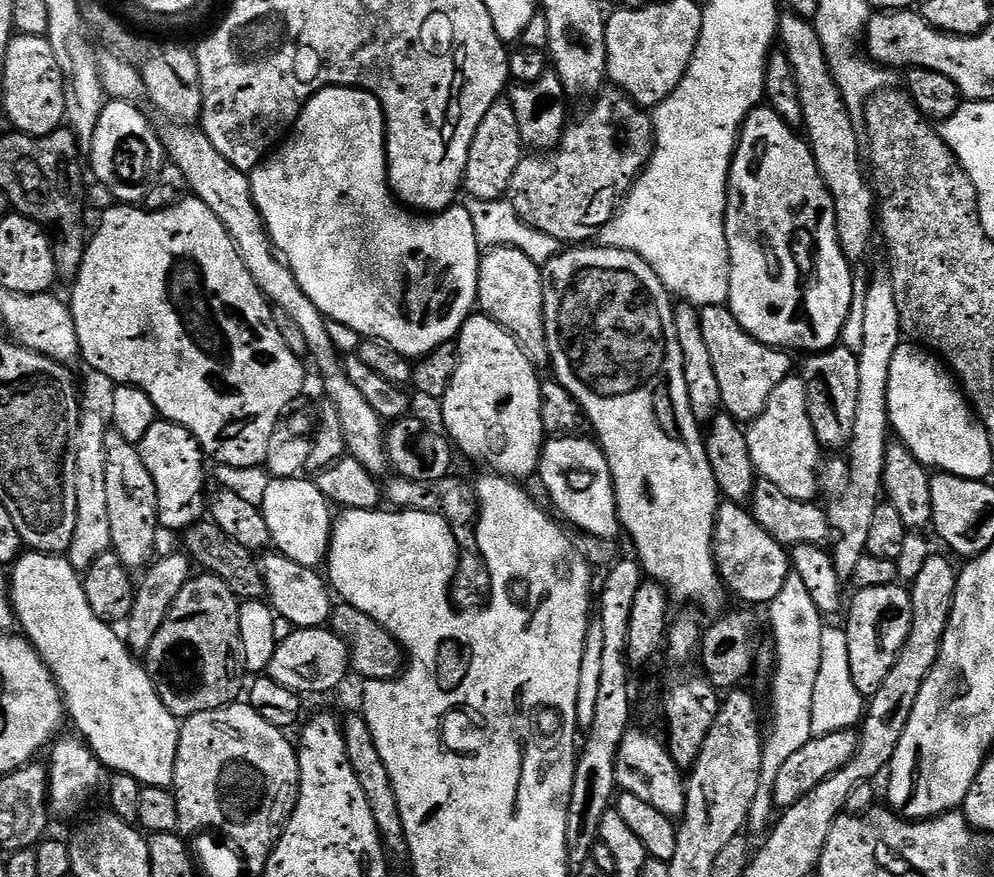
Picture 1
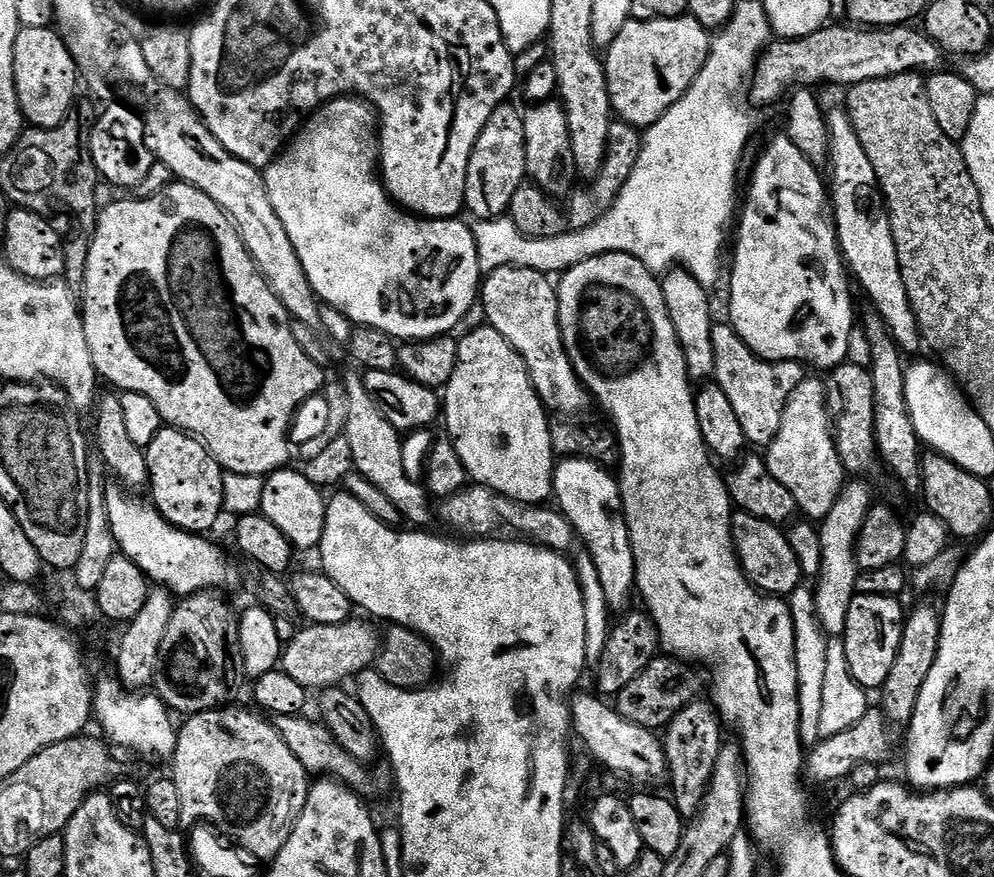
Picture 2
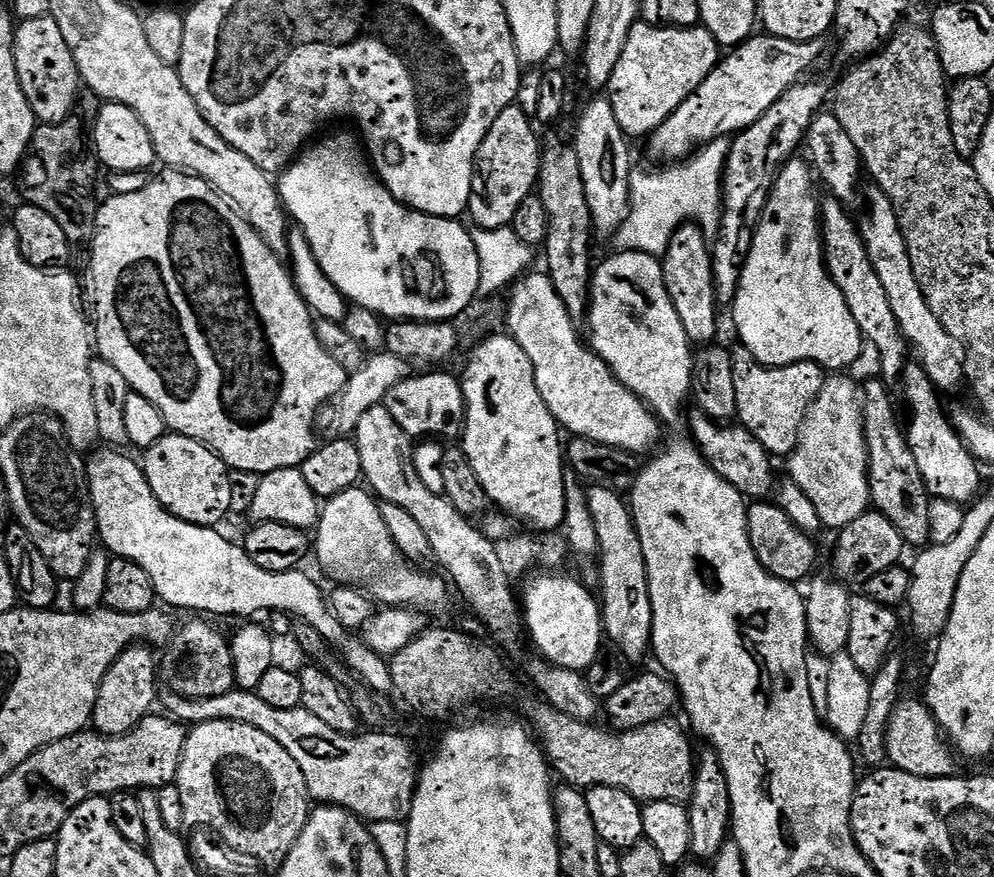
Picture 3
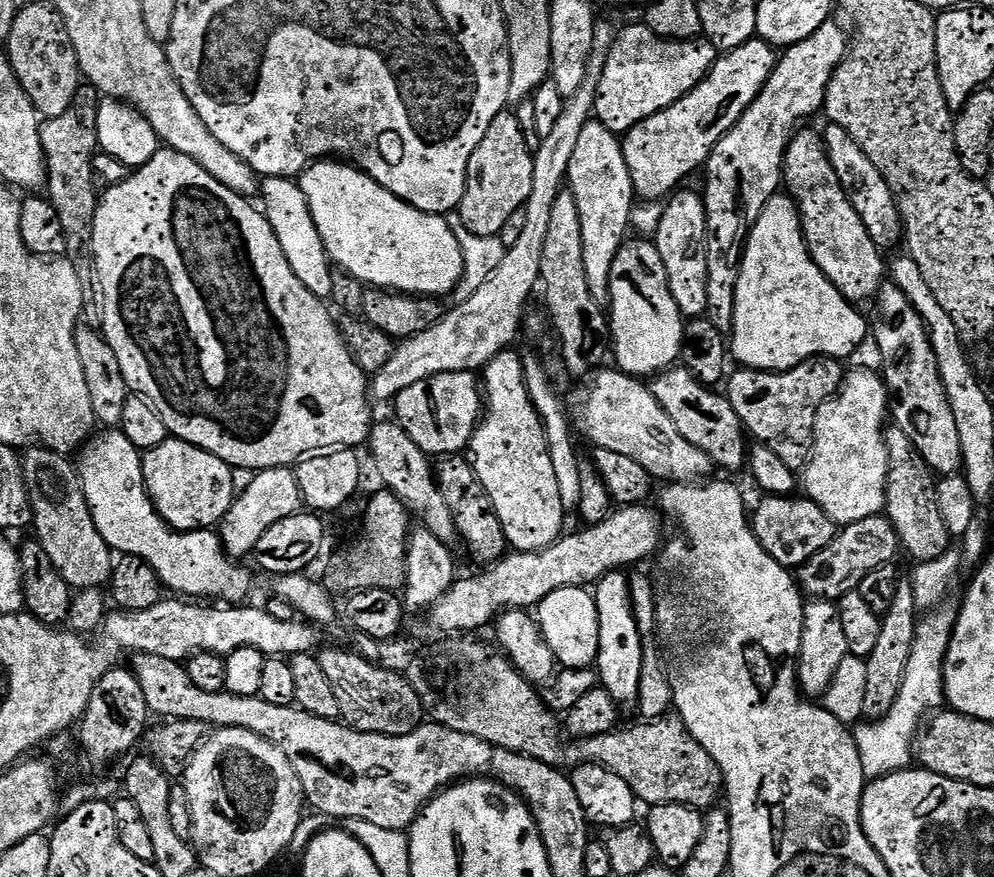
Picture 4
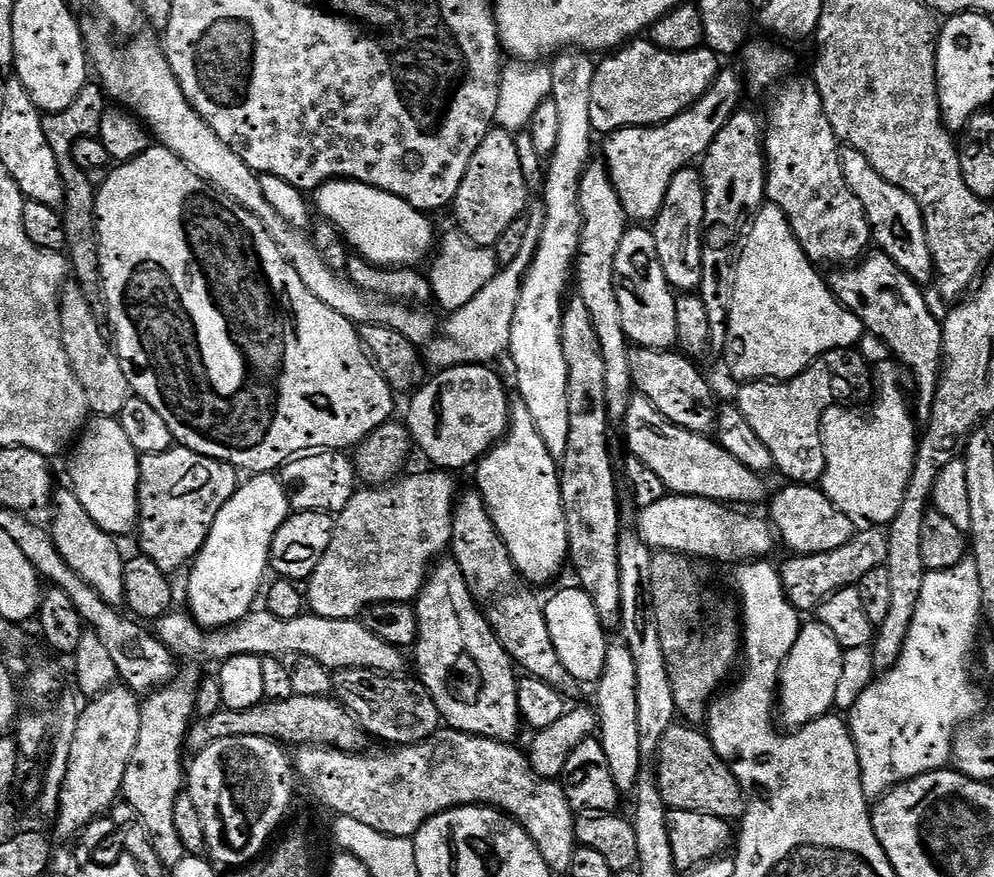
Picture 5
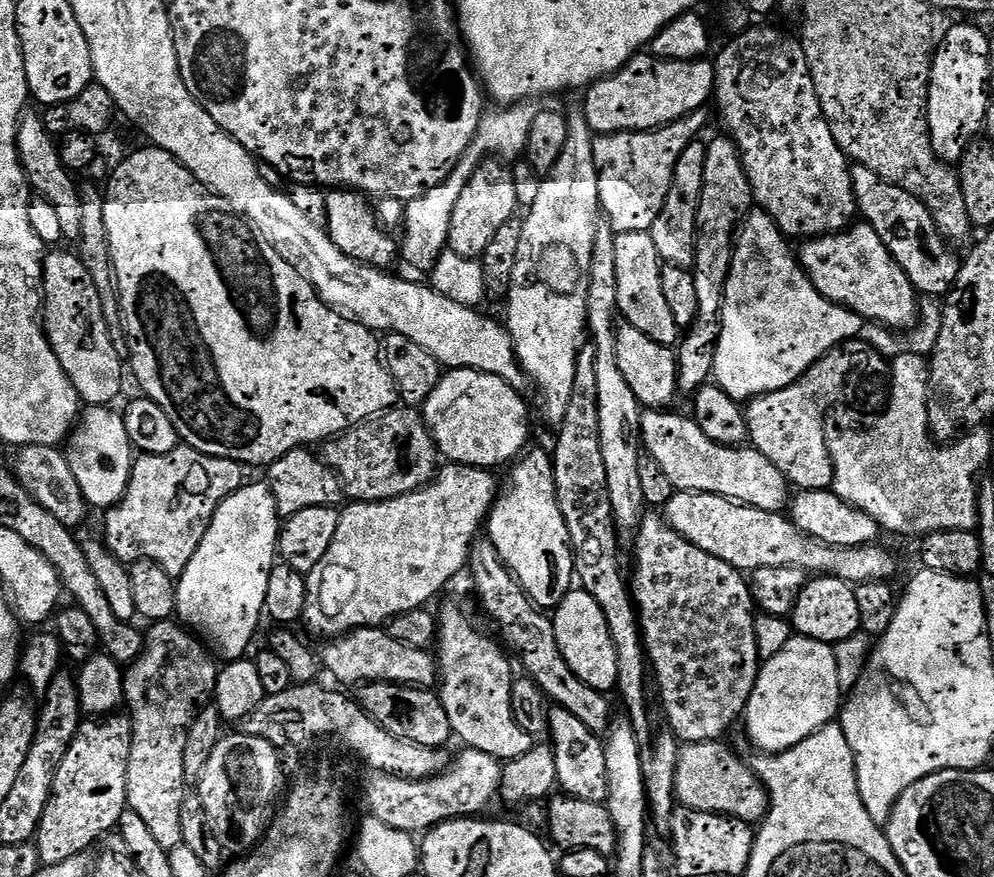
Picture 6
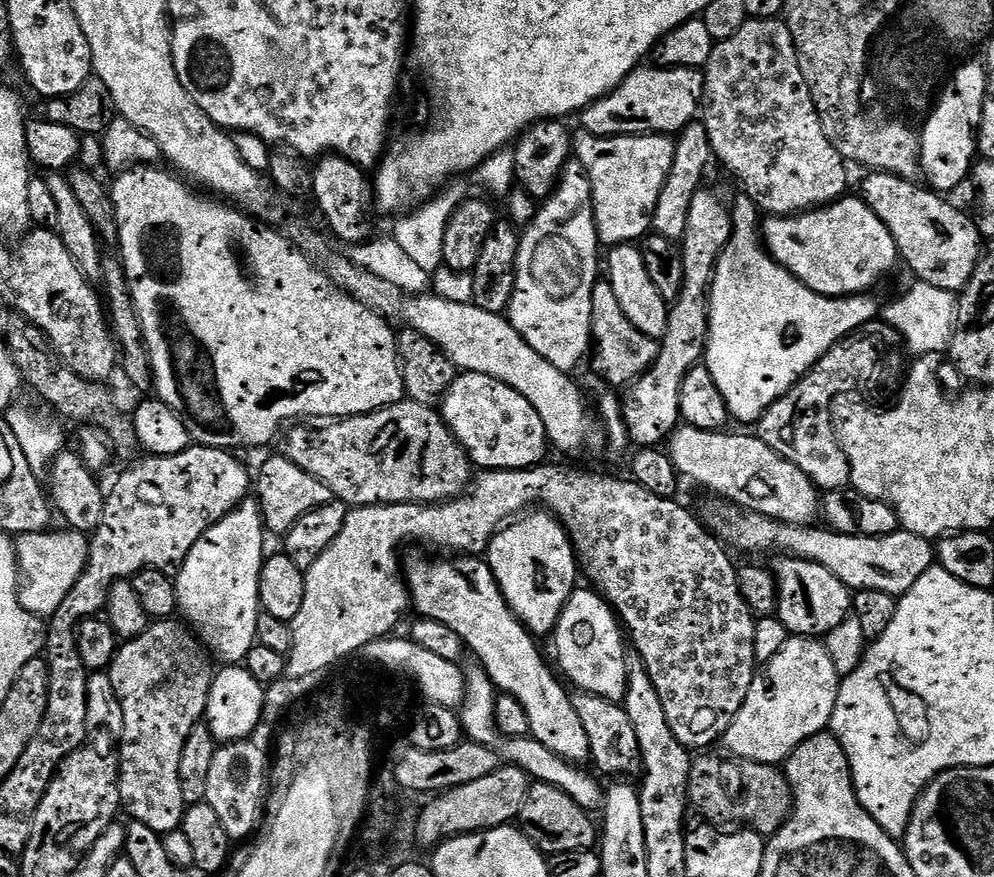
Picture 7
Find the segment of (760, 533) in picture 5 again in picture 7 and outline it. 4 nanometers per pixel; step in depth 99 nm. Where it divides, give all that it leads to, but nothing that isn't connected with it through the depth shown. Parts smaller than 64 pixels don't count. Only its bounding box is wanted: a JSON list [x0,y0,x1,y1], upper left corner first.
[706,502,936,598]

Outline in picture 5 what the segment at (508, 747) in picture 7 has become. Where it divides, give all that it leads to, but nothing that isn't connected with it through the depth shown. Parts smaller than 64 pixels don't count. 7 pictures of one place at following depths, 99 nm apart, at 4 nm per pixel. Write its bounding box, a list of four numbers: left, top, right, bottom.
[414,558,522,741]

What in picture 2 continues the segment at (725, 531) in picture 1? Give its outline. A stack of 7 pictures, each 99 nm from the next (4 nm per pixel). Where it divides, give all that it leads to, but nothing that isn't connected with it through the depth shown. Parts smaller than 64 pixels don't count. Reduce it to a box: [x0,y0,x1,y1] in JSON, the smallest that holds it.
[732,511,802,598]

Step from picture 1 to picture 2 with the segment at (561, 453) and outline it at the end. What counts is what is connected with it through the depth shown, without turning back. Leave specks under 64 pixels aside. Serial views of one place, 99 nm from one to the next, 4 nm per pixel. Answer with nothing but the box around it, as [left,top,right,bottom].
[552,456,636,614]

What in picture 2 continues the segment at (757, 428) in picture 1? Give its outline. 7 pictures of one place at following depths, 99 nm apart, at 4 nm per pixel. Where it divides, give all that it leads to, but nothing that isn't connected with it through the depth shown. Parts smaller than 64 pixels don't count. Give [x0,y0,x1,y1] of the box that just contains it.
[766,378,846,522]

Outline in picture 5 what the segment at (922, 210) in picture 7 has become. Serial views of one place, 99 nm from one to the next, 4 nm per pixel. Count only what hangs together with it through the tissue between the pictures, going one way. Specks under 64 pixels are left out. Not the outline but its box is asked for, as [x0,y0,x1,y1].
[840,147,936,286]

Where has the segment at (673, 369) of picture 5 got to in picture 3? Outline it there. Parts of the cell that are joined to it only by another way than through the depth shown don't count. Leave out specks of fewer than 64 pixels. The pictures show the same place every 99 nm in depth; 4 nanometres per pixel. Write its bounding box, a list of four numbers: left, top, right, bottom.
[688,410,773,502]

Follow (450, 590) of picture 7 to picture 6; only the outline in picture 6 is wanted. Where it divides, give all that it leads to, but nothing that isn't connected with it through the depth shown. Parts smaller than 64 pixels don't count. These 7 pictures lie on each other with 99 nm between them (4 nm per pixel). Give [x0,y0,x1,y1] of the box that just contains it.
[548,707,608,803]

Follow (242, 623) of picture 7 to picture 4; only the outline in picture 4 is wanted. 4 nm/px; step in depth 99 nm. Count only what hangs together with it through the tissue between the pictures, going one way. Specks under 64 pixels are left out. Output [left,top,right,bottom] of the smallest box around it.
[222,467,302,557]

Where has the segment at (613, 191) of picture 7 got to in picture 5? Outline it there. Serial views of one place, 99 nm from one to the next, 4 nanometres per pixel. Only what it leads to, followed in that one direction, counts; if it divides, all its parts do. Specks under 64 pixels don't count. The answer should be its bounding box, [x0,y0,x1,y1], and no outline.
[602,71,745,221]

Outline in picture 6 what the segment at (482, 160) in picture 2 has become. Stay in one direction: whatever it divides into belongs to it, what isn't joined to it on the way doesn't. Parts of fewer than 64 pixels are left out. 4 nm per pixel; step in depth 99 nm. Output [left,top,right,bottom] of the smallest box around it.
[447,158,518,260]

